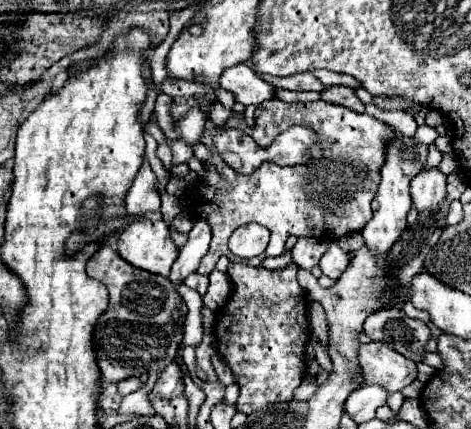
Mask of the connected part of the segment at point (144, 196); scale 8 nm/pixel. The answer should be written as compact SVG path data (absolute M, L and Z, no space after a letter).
M144 157L142 167L128 191L128 197L126 197L126 211L130 215L140 215L140 213L158 211L158 209L160 209L160 195L158 195L156 175L150 169L148 159Z

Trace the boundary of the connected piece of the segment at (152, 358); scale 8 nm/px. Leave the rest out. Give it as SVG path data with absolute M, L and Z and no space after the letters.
M110 245L100 247L100 251L88 261L86 273L92 279L102 281L110 291L108 311L98 319L94 329L94 351L104 381L118 383L126 377L162 371L170 365L182 343L182 333L170 315L174 309L184 311L184 301L174 291L172 283L162 275L132 267Z

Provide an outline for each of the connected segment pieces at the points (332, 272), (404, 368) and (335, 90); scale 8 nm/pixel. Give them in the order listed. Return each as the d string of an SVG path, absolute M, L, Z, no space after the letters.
M332 243L330 251L320 259L320 269L326 277L338 279L344 273L344 269L348 267L348 263L350 263L350 255L346 251L342 251L338 247L338 243Z
M370 341L368 345L360 345L358 357L366 385L380 385L388 393L394 393L416 379L416 363L386 343Z
M326 87L322 93L320 93L322 101L326 103L334 103L334 105L342 105L342 107L348 107L356 113L364 113L364 103L356 97L356 93L348 87Z

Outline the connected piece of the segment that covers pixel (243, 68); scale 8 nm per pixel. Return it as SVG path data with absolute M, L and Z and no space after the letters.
M244 63L226 69L220 77L220 87L230 91L234 99L246 107L260 105L262 101L274 97L274 87L262 81L256 71Z

